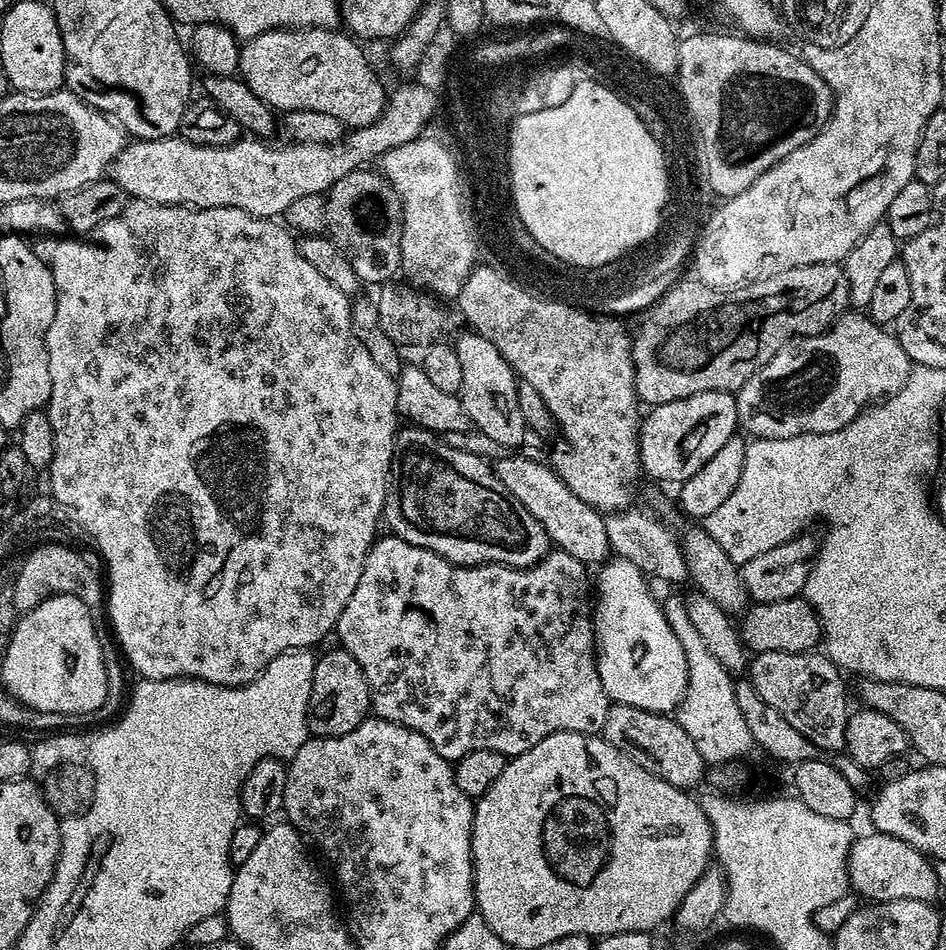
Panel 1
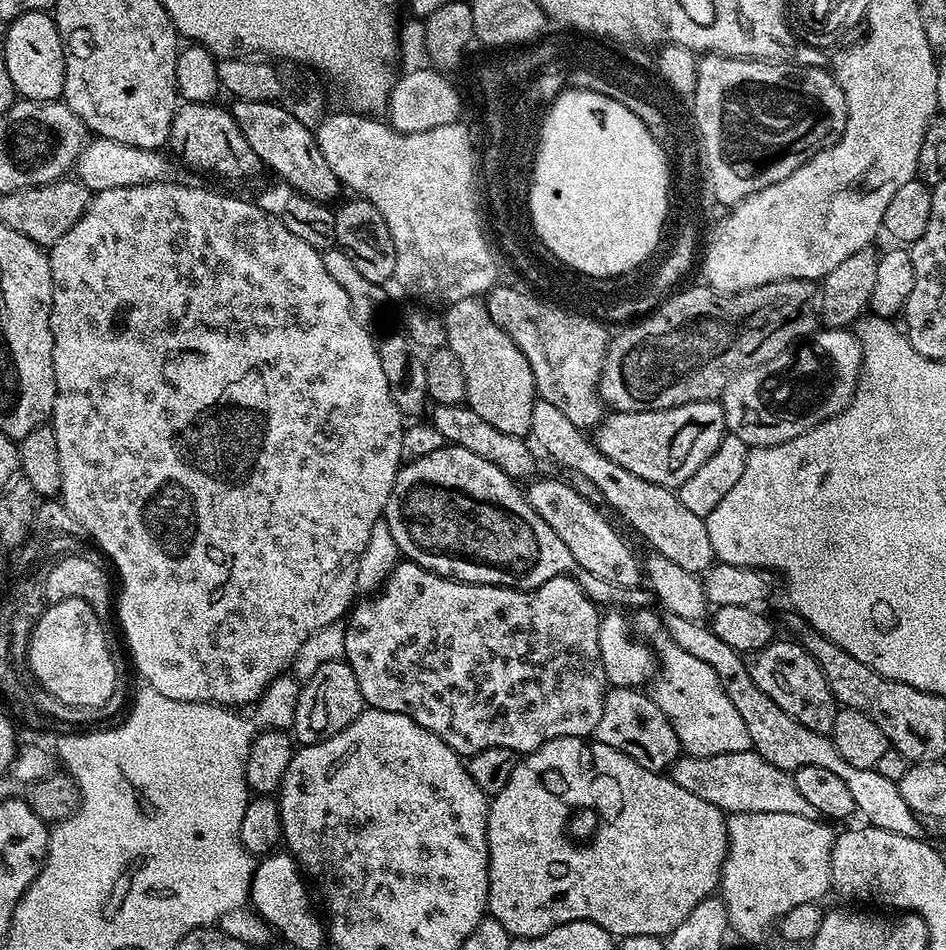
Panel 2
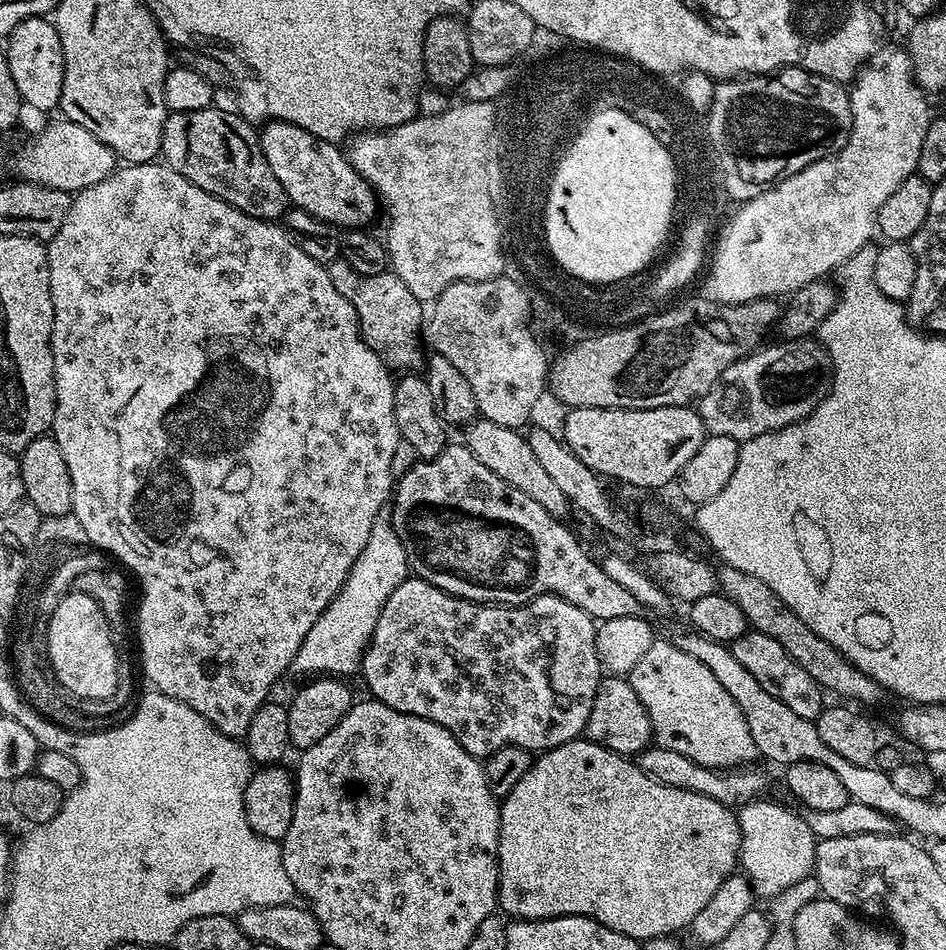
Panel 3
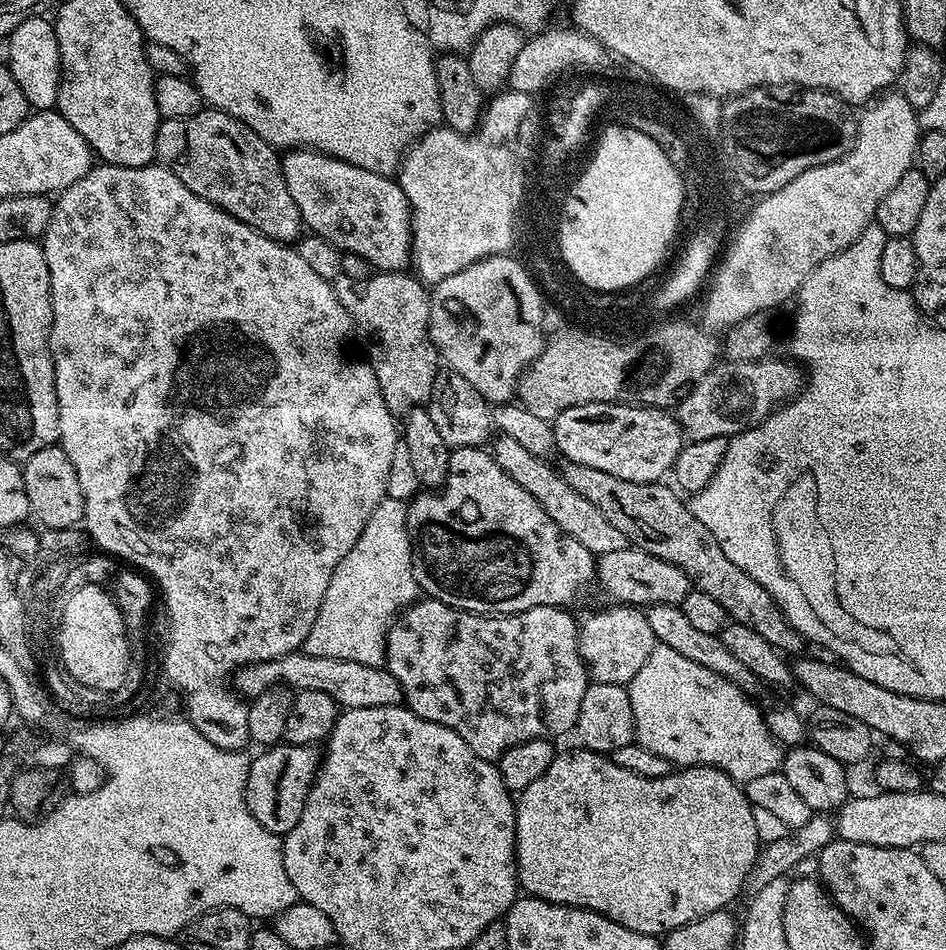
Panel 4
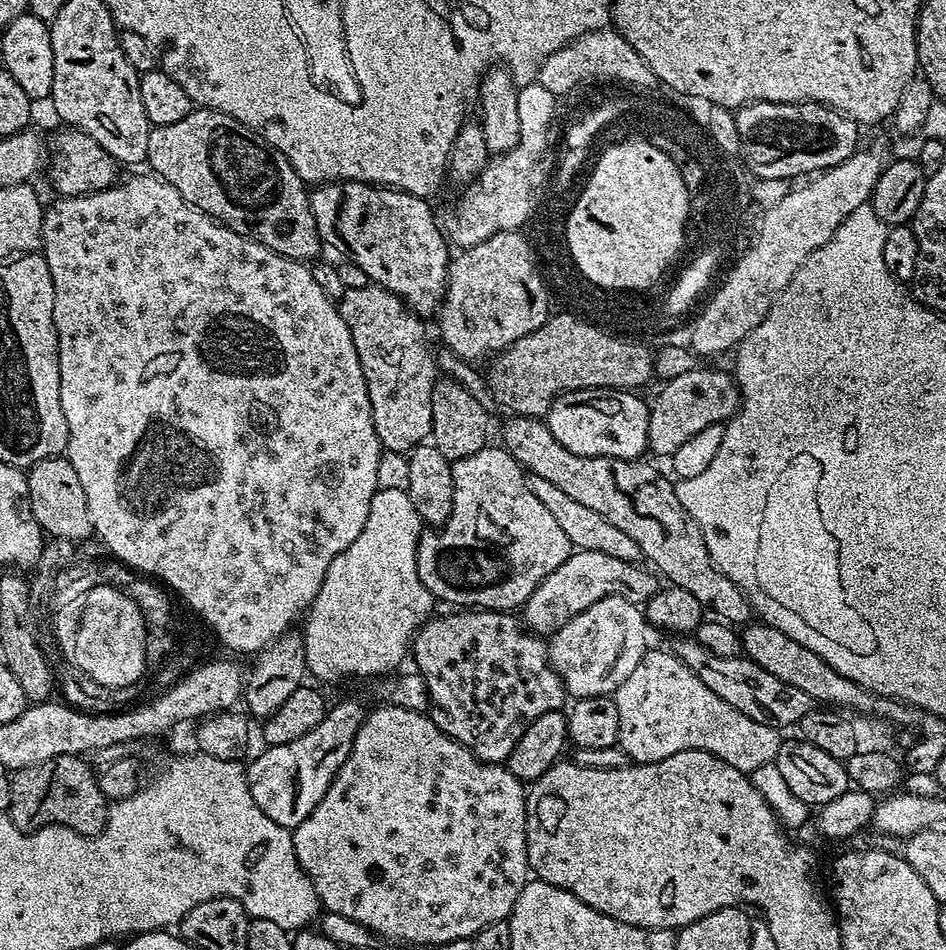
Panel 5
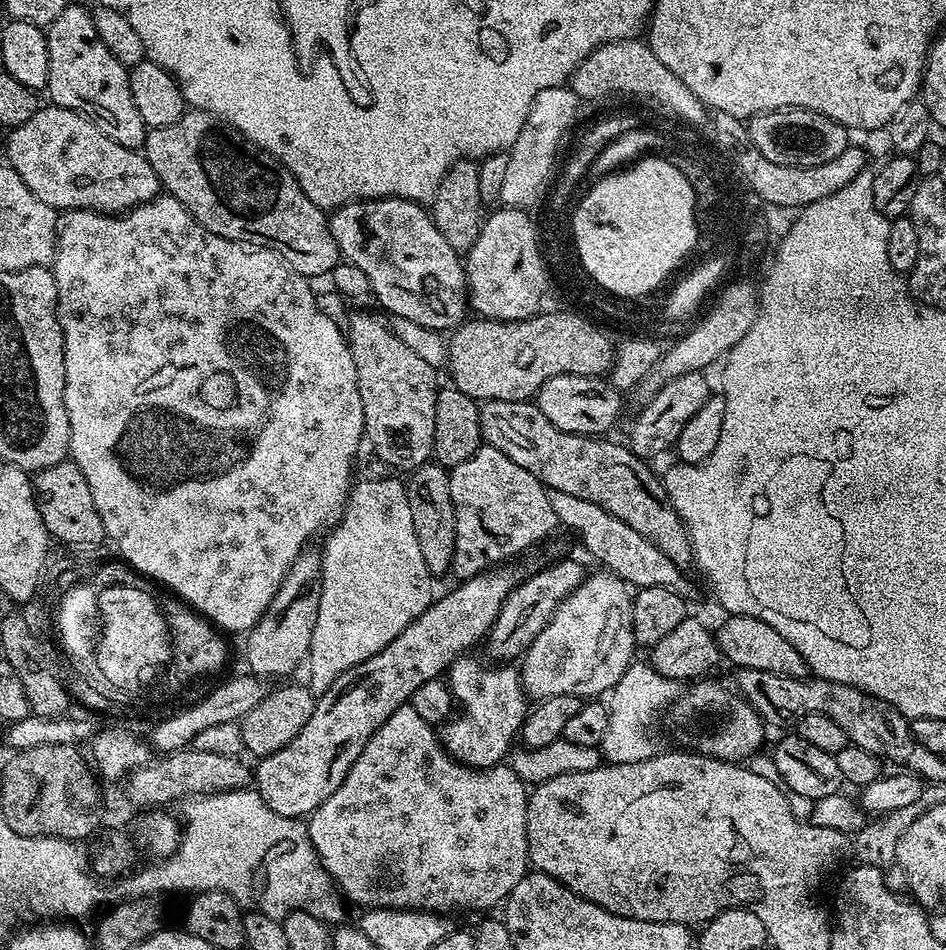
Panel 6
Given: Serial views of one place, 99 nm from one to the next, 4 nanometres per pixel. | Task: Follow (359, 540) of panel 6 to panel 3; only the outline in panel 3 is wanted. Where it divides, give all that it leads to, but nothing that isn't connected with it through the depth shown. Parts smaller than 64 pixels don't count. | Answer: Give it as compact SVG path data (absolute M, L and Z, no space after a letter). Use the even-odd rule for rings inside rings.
M383 508L371 527L370 538L355 560L346 582L306 634L298 654L292 660L291 671L312 676L329 674L332 676L355 675L361 664L361 658L372 640L378 614L386 599L407 579L409 571L405 548L393 528L391 509Z

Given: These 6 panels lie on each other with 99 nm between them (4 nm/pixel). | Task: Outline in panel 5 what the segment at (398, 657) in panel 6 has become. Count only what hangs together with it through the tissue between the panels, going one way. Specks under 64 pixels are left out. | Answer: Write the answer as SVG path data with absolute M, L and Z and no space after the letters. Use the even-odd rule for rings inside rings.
M344 700L327 709L324 720L318 722L310 734L302 734L302 738L294 738L294 742L274 744L265 747L264 753L246 768L248 789L262 814L278 822L278 826L294 830L322 802L326 790L334 782L338 770L346 762L352 752L356 731L360 728L366 715L356 700Z

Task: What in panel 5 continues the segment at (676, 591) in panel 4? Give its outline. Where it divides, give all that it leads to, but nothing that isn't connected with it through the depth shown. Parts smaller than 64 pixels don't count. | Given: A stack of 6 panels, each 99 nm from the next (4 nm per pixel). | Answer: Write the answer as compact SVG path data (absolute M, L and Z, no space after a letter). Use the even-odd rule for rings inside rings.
M574 550L566 562L562 562L562 566L558 566L558 570L554 570L554 574L547 576L538 590L530 594L522 609L522 623L529 632L541 638L551 638L559 628L566 626L566 622L570 622L570 618L582 614L582 610L594 606L594 602L604 596L621 596L632 604L643 605L659 591L660 584L653 571L641 566L622 562L622 558L610 554L598 554L598 550Z

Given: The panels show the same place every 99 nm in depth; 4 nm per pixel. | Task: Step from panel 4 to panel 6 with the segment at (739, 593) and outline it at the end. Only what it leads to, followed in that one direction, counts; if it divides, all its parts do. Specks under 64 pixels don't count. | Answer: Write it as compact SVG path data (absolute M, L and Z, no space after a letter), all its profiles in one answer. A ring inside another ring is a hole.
M485 400L480 404L480 434L483 443L502 450L510 462L530 470L549 490L562 490L574 498L586 498L614 514L632 529L638 530L666 558L681 566L691 565L692 540L679 514L668 501L663 479L647 468L645 461L631 447L611 444L608 438L579 436L558 430L535 403L519 400Z

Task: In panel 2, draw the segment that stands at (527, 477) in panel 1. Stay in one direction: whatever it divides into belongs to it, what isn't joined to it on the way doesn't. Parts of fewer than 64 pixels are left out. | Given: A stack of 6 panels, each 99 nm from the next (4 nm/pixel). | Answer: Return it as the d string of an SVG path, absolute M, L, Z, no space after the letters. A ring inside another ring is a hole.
M536 478L527 485L526 495L530 506L566 542L570 554L574 554L577 569L606 578L606 582L619 588L638 588L642 584L642 562L632 553L632 548L620 537L620 532L603 516L601 509L579 496L578 491L563 479L540 480Z

